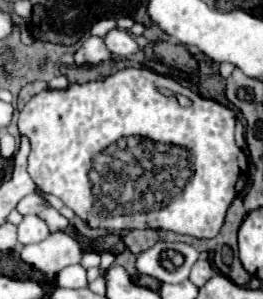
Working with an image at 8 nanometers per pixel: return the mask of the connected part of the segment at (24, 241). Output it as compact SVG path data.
M25 215L23 221L17 227L17 233L19 233L19 245L23 247L23 245L31 245L31 243L43 241L49 235L49 229L39 217Z

